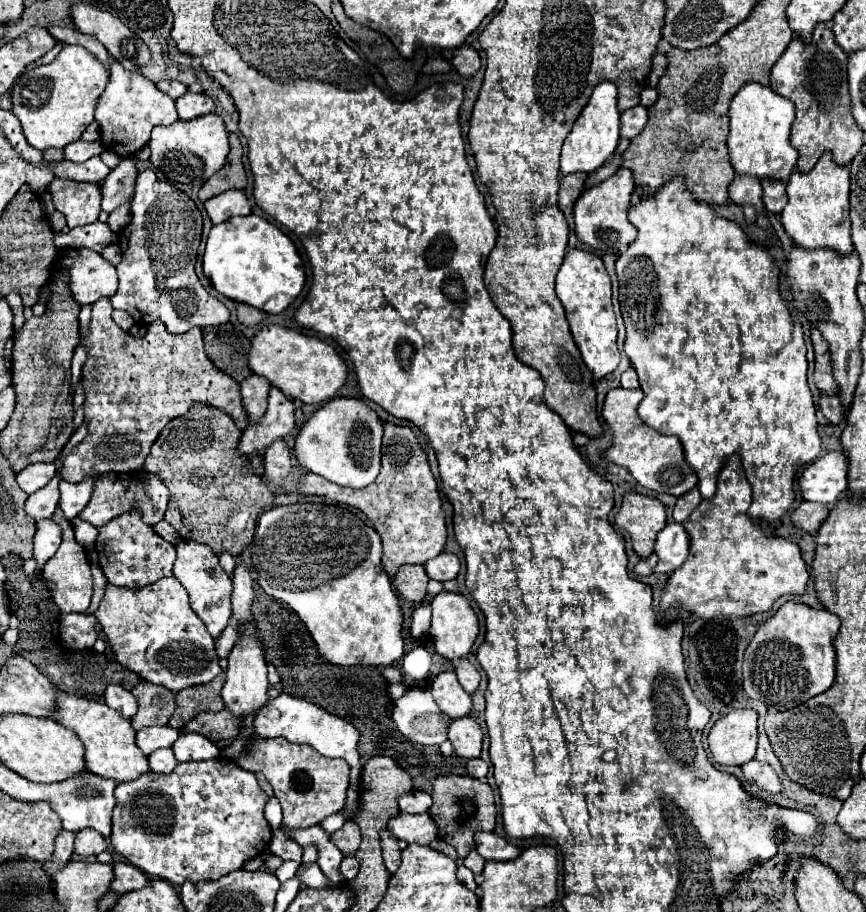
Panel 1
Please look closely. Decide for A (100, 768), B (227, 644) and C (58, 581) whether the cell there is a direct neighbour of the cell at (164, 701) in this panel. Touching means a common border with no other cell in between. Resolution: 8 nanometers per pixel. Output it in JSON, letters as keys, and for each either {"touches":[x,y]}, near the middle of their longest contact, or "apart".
{"A":{"touches":[132,725]},"B":"apart","C":"apart"}

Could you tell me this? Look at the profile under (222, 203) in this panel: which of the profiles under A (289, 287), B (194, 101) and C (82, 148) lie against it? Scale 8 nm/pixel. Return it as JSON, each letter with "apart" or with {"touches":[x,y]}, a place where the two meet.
{"A":{"touches":[232,217]},"B":"apart","C":"apart"}

